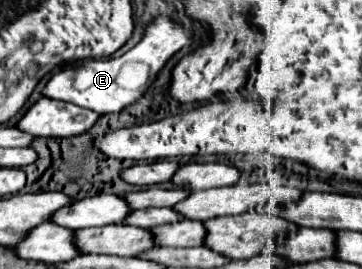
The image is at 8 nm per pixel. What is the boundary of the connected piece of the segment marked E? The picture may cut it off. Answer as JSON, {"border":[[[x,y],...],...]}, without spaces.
{"border":[[[159,16],[145,28],[143,40],[127,54],[109,60],[85,60],[81,66],[63,68],[49,78],[41,94],[51,100],[73,102],[97,114],[121,112],[133,100],[141,98],[141,94],[147,90],[147,86],[151,86],[157,72],[167,64],[167,60],[181,48],[189,46],[189,42],[191,42],[191,34],[185,26],[175,24],[165,16]]]}

